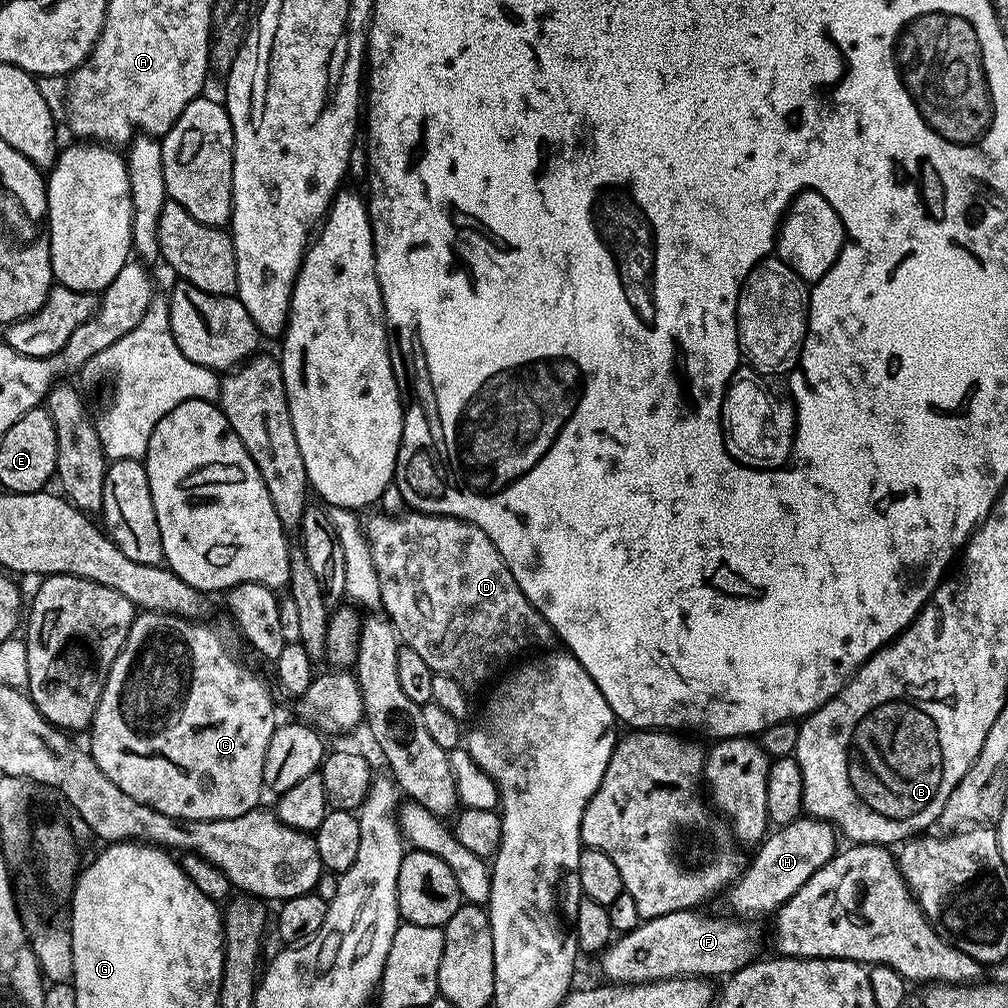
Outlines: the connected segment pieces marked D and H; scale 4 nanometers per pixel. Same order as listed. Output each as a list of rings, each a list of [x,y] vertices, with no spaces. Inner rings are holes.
[[[415,510],[405,511],[405,516],[372,516],[363,525],[365,536],[368,537],[370,546],[370,558],[374,558],[374,570],[378,570],[378,586],[380,587],[380,603],[383,615],[387,616],[396,628],[396,635],[407,647],[413,648],[418,655],[424,659],[426,666],[437,676],[449,676],[458,683],[471,686],[480,684],[488,676],[492,664],[499,660],[508,660],[515,652],[520,652],[523,648],[544,648],[548,650],[553,647],[554,633],[552,627],[542,618],[542,614],[522,594],[514,574],[506,566],[502,554],[490,542],[490,538],[478,526],[467,524],[464,520],[455,520],[453,516],[431,516],[429,512],[417,512]]]
[[[801,818],[777,827],[765,835],[755,849],[752,865],[741,871],[738,879],[727,893],[728,904],[744,918],[756,918],[759,912],[775,913],[786,901],[798,894],[798,890],[838,851],[838,833],[827,820]],[[732,892],[732,893],[731,893]]]

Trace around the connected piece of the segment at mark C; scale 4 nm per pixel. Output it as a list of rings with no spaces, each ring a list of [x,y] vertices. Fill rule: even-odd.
[[[141,611],[130,626],[130,634],[126,634],[124,649],[114,658],[114,666],[110,666],[110,674],[106,678],[106,686],[102,690],[102,698],[96,707],[96,713],[90,725],[92,744],[90,751],[94,762],[98,762],[98,770],[123,790],[130,794],[134,802],[142,802],[158,814],[166,814],[179,820],[221,820],[222,818],[238,818],[261,803],[260,792],[265,791],[262,770],[266,762],[266,746],[270,746],[270,738],[278,727],[276,708],[272,705],[272,692],[251,672],[240,665],[240,660],[228,649],[228,644],[211,628],[200,620],[185,620],[183,616],[168,616],[164,612]]]

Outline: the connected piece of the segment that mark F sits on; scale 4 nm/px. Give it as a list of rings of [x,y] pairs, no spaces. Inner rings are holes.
[[[698,910],[672,911],[645,920],[634,931],[619,935],[599,953],[603,976],[611,983],[645,984],[683,976],[727,978],[757,959],[762,936],[756,923],[704,916]]]

